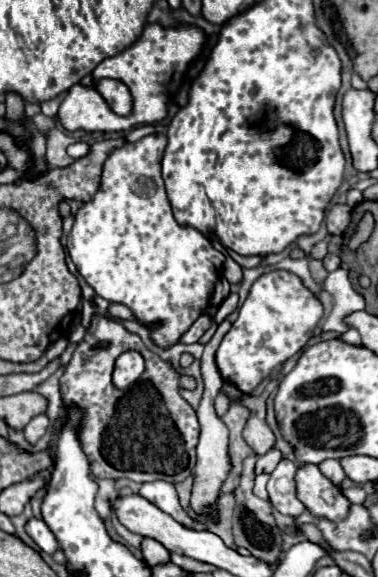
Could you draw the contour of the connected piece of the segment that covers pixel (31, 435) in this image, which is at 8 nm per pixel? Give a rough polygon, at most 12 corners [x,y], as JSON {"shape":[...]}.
{"shape":[[45,414],[25,426],[25,440],[35,444],[49,428]]}

